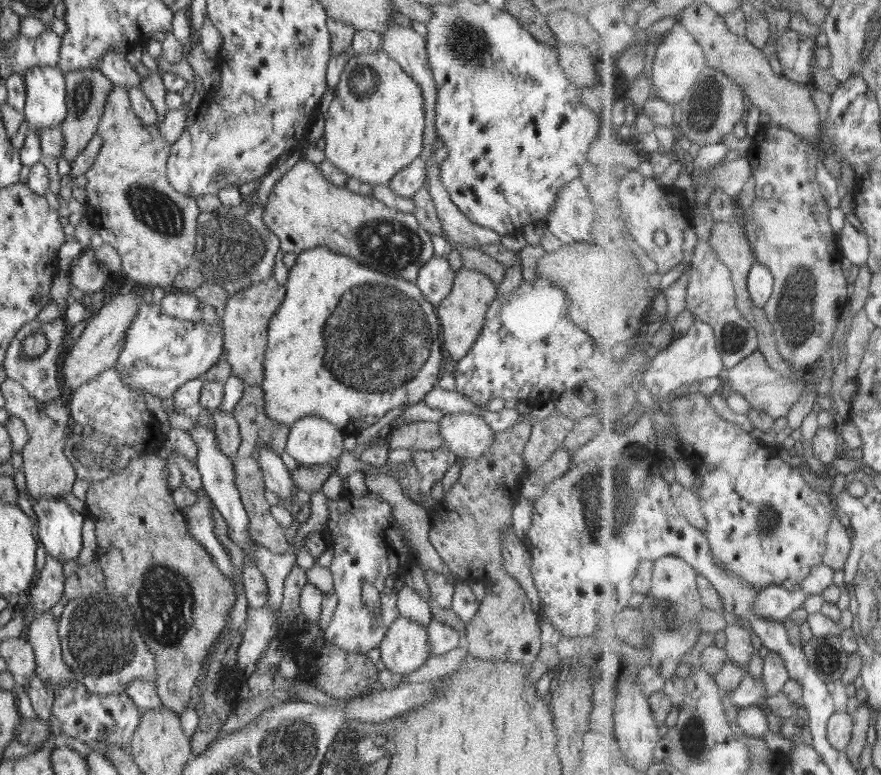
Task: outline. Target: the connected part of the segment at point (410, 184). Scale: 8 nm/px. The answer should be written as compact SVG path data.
M418 156L408 166L397 172L388 182L390 190L397 196L412 198L425 184L426 175L425 160Z

